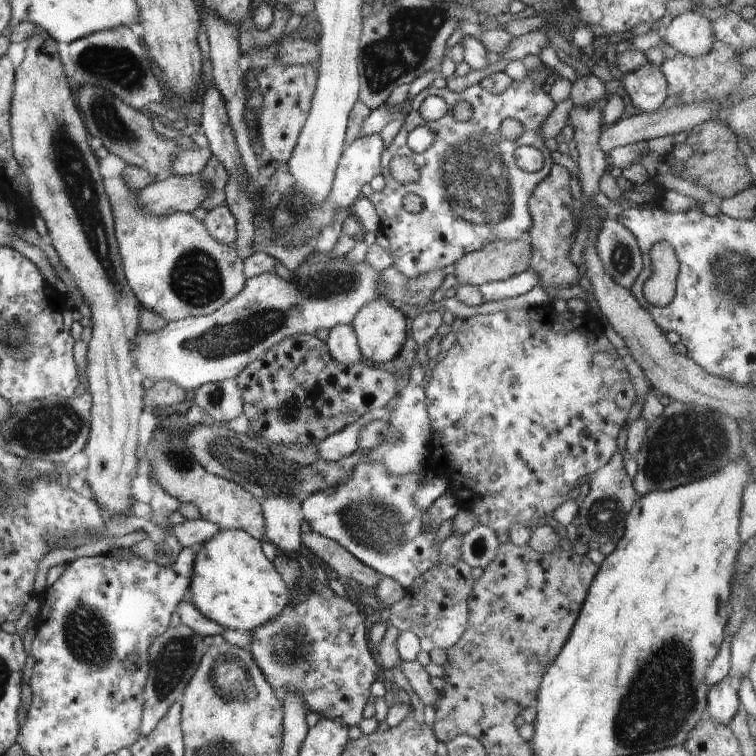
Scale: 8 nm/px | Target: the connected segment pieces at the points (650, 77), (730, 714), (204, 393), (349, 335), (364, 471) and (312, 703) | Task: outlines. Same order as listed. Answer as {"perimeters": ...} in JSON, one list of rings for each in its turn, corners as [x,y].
{"perimeters":[[[[651,63],[622,76],[624,89],[634,106],[643,113],[654,113],[669,96],[666,74]]],[[[726,676],[721,682],[709,687],[706,696],[706,717],[722,726],[730,726],[739,707],[739,695],[732,688],[730,678]]],[[[234,378],[200,386],[195,390],[194,404],[218,424],[234,420],[243,412],[243,399]]],[[[351,324],[336,326],[334,330],[330,330],[326,346],[330,358],[338,364],[352,366],[363,360]]],[[[364,462],[340,486],[306,498],[301,512],[311,531],[330,538],[382,578],[390,577],[406,590],[434,564],[456,564],[462,557],[460,544],[464,535],[452,534],[436,544],[439,526],[430,528],[426,524],[428,510],[420,510],[414,504],[414,494],[424,486],[425,479],[423,468],[416,474],[392,478],[380,462]]],[[[314,576],[314,580],[308,582],[308,592],[306,594],[300,594],[296,600],[293,599],[286,606],[280,616],[266,622],[265,625],[258,627],[253,631],[252,634],[252,643],[248,646],[250,649],[249,652],[252,654],[256,664],[260,666],[264,678],[268,680],[268,683],[271,685],[271,688],[275,690],[278,695],[286,694],[286,692],[298,692],[304,700],[304,706],[310,710],[310,712],[317,712],[321,718],[330,718],[330,720],[338,720],[340,724],[348,726],[348,729],[353,728],[354,726],[359,726],[360,721],[364,718],[363,711],[368,702],[368,698],[371,696],[370,687],[375,681],[378,681],[376,674],[380,670],[379,662],[376,662],[371,656],[371,653],[368,649],[368,638],[366,638],[366,628],[368,626],[369,620],[365,618],[365,614],[361,605],[356,605],[351,600],[344,600],[337,594],[335,594],[329,586],[321,584]]]]}

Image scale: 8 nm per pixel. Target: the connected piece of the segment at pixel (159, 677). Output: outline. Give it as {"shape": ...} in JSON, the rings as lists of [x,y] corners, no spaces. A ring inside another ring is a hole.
{"shape":[[[183,623],[176,628],[168,628],[162,636],[158,636],[152,642],[150,650],[148,650],[150,668],[143,693],[144,708],[142,708],[142,717],[140,718],[140,736],[150,736],[152,730],[158,726],[158,722],[166,716],[170,706],[176,700],[182,699],[184,690],[193,679],[194,672],[196,672],[206,648],[202,636],[194,630],[190,630]]]}

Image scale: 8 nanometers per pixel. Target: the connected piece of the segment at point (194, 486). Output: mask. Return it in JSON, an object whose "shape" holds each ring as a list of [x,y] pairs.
{"shape":[[[162,424],[157,426],[146,448],[139,453],[138,460],[148,478],[154,478],[176,501],[197,506],[203,520],[213,522],[221,530],[240,529],[255,540],[265,540],[265,521],[260,502],[234,482],[205,472],[186,446],[182,430],[174,426],[166,430]]]}

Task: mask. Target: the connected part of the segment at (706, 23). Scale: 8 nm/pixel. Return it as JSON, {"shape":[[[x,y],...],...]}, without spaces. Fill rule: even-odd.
{"shape":[[[688,12],[673,18],[663,39],[678,53],[692,58],[704,56],[714,44],[712,23],[702,12]]]}

